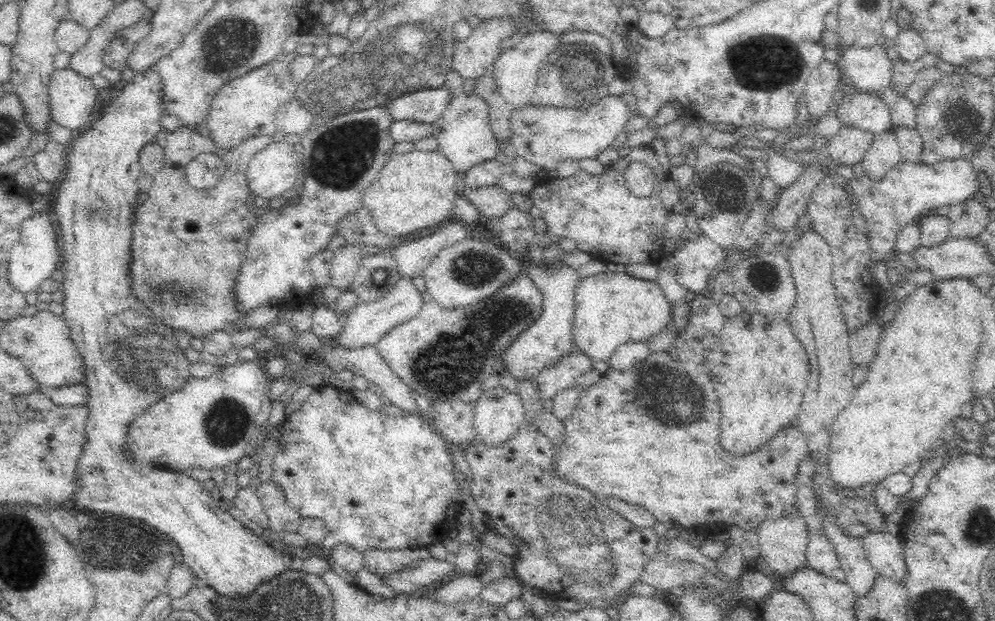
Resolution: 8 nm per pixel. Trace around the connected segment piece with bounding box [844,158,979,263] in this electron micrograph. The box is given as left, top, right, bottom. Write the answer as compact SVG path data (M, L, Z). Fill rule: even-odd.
M958 158L954 160L944 160L936 164L909 163L901 160L878 180L874 180L867 172L860 177L846 180L846 195L850 199L850 206L855 204L864 222L867 224L868 244L870 245L870 259L874 263L890 263L888 256L895 254L895 240L898 233L905 227L918 222L926 214L944 212L953 204L961 203L970 199L978 191L978 179L972 168L969 159Z

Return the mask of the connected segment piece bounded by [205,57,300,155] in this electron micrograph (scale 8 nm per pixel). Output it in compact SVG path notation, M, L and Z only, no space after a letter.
M281 57L229 80L221 85L216 96L210 100L205 126L208 129L208 137L224 155L225 152L242 144L245 138L271 136L278 132L275 126L275 113L279 107L295 98L299 85L291 76L289 64L281 60Z

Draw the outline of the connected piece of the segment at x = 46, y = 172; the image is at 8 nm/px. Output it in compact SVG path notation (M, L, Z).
M50 140L30 159L36 165L41 178L52 184L66 172L67 153L68 145L61 145Z

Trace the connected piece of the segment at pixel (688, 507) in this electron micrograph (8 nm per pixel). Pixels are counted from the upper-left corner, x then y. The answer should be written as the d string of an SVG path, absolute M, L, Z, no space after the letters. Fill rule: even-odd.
M702 294L690 297L690 318L688 324L677 333L674 342L663 351L650 351L650 354L639 362L638 368L629 368L625 371L608 369L601 375L601 379L582 390L580 398L572 412L562 420L564 427L561 439L552 441L555 446L555 476L564 481L576 484L580 488L584 488L588 492L592 492L596 497L620 499L624 502L635 504L640 508L648 511L656 522L663 524L668 529L685 530L694 526L700 526L704 532L710 532L712 525L722 528L730 525L736 525L746 531L756 533L758 526L768 518L776 519L782 517L786 513L792 513L797 504L796 497L796 474L800 460L806 458L809 452L808 441L804 438L800 429L796 425L782 430L778 436L774 436L770 442L766 442L766 446L758 448L758 452L746 454L746 456L730 456L726 452L722 452L720 444L718 444L718 432L720 432L720 405L718 405L718 397L712 386L710 369L708 366L708 358L711 354L712 343L719 335L720 329L728 318L722 313L722 309L712 302L709 294Z

